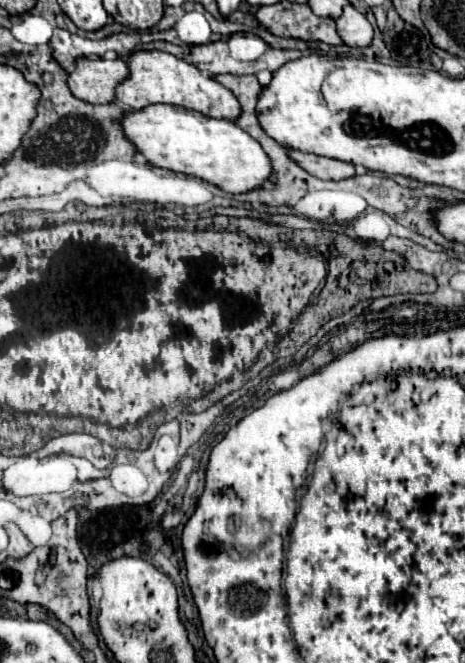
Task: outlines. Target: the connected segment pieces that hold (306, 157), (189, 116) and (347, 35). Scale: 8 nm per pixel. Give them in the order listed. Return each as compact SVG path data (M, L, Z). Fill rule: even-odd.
M287 151L287 153L291 153L291 159L299 161L299 165L303 165L303 169L307 169L307 173L311 173L313 177L319 177L319 179L341 181L341 179L355 175L353 165L349 165L345 161L337 161L337 159L329 159L329 157L321 157L321 155L313 155L313 153L301 153L301 151Z
M145 105L139 111L125 111L119 123L127 141L131 141L153 167L199 177L227 193L255 189L271 177L267 153L233 121L205 117L177 105Z
M351 3L343 7L343 13L339 19L335 19L335 23L339 37L349 47L367 47L373 41L371 23Z

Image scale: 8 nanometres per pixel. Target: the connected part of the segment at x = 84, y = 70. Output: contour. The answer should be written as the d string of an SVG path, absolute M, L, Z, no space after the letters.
M87 59L75 61L75 71L69 73L67 85L77 99L87 103L111 103L115 99L115 85L129 75L127 61L115 59Z

